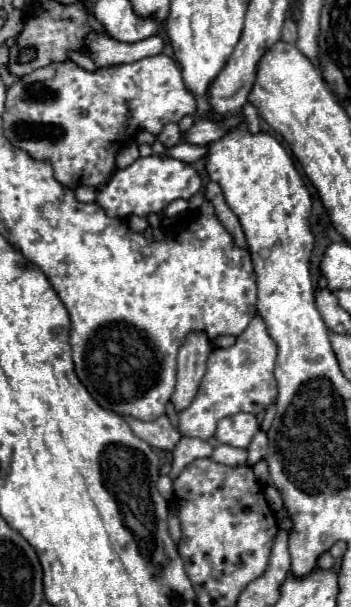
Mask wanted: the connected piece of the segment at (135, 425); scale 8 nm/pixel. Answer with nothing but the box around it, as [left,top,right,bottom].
[126,417,182,451]

